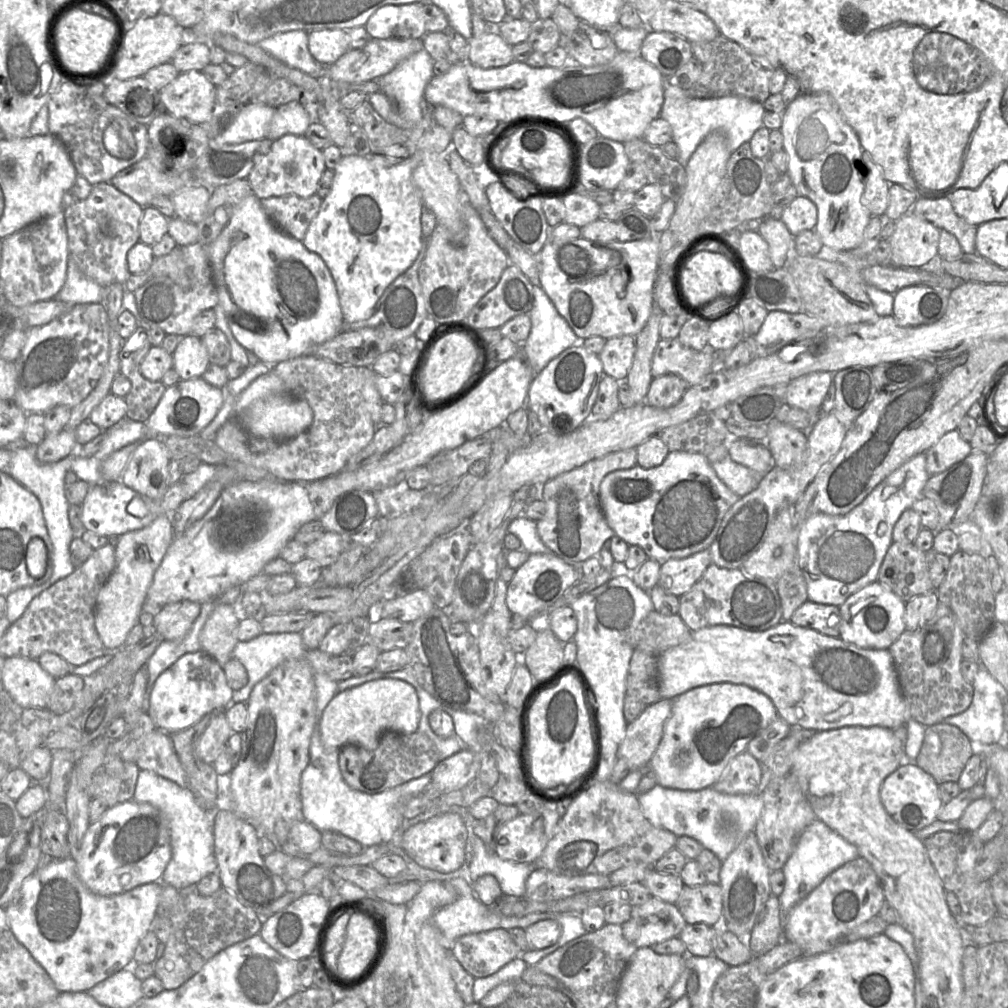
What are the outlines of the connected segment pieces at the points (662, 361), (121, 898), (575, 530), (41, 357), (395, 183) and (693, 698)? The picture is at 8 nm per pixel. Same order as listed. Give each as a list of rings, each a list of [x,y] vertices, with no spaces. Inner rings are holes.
[[[678,338],[660,339],[652,358],[652,376],[675,374],[688,386],[697,385],[713,370],[714,351],[709,346],[702,351],[690,349]]]
[[[71,858],[63,860],[52,860],[43,867],[38,867],[34,873],[28,876],[22,883],[21,888],[14,894],[11,901],[4,907],[8,925],[17,939],[35,959],[35,961],[47,972],[53,981],[56,989],[60,993],[64,992],[87,992],[89,989],[111,977],[115,973],[123,970],[129,963],[134,963],[133,957],[135,950],[142,937],[150,931],[153,919],[157,915],[159,898],[162,890],[162,882],[151,882],[138,886],[130,891],[115,895],[100,895],[90,890],[79,878],[75,870],[75,863]]]
[[[629,448],[591,460],[547,481],[542,493],[546,511],[544,516],[536,521],[537,533],[542,542],[567,563],[582,563],[597,556],[604,542],[615,535],[601,508],[600,484],[607,474],[635,465],[637,465],[637,449]]]
[[[101,303],[71,307],[45,325],[26,331],[26,342],[14,361],[17,387],[13,403],[26,413],[45,413],[58,405],[74,408],[98,384],[109,358],[109,324]]]
[[[343,156],[334,171],[329,194],[322,200],[319,212],[310,223],[303,245],[319,255],[329,269],[338,294],[345,324],[369,318],[386,288],[416,260],[423,246],[421,216],[424,204],[412,182],[415,156],[393,167],[373,164],[368,156]]]
[[[714,683],[693,688],[673,699],[671,715],[663,728],[662,739],[649,762],[658,785],[698,791],[713,786],[723,775],[730,761],[745,752],[749,742],[778,717],[771,699],[744,684]]]

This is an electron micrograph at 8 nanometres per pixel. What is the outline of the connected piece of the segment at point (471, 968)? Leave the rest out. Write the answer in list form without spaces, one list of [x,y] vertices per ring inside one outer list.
[[[495,929],[458,938],[451,953],[477,979],[496,973],[522,952],[508,930]]]

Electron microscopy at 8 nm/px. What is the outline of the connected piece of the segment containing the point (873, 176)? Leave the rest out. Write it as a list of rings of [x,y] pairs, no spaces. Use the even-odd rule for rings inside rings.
[[[862,149],[862,203],[871,216],[882,216],[888,205],[889,182],[868,152]]]

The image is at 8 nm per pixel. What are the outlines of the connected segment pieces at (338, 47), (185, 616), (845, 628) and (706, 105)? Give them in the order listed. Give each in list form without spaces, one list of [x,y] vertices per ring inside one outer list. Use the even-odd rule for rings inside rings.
[[[342,29],[310,31],[308,48],[317,62],[329,66],[351,49],[348,31]]]
[[[180,600],[164,605],[156,611],[153,618],[153,630],[160,634],[163,640],[178,640],[191,629],[201,610],[201,604],[191,600]]]
[[[878,581],[863,587],[839,606],[839,638],[860,648],[888,649],[906,629],[905,604],[900,597]]]
[[[664,77],[664,100],[660,117],[672,128],[672,141],[678,147],[676,159],[685,167],[697,146],[712,131],[724,131],[729,150],[735,151],[741,144],[749,142],[753,134],[763,126],[765,108],[762,103],[743,96],[724,96],[718,98],[691,98],[683,90],[668,82]]]

